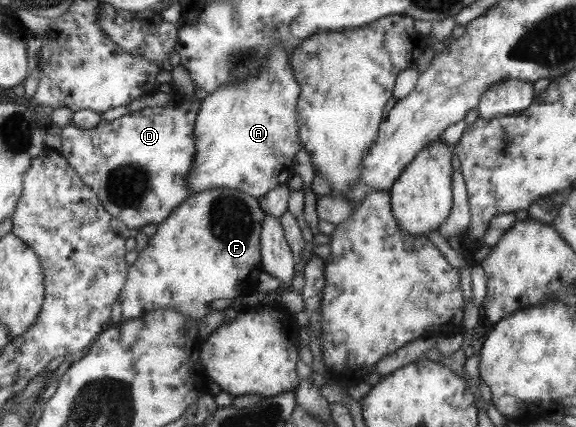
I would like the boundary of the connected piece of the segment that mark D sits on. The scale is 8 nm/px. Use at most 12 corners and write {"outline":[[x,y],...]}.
{"outline":[[202,100],[61,131],[108,213],[160,225],[188,198]]}

